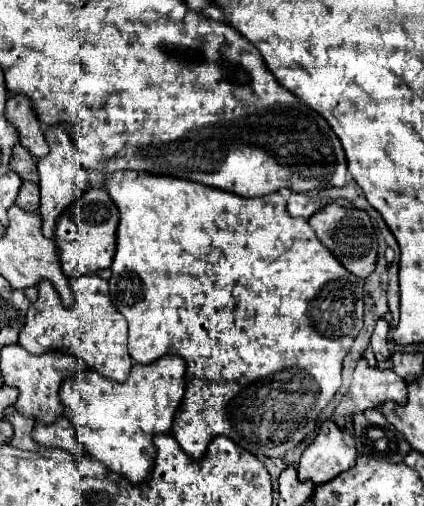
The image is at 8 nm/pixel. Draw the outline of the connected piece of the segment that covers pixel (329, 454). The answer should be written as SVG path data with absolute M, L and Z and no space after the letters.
M326 420L320 426L314 442L302 454L298 478L302 482L312 480L316 486L320 486L336 478L340 472L352 468L356 458L356 446L346 442L344 432L332 420Z

